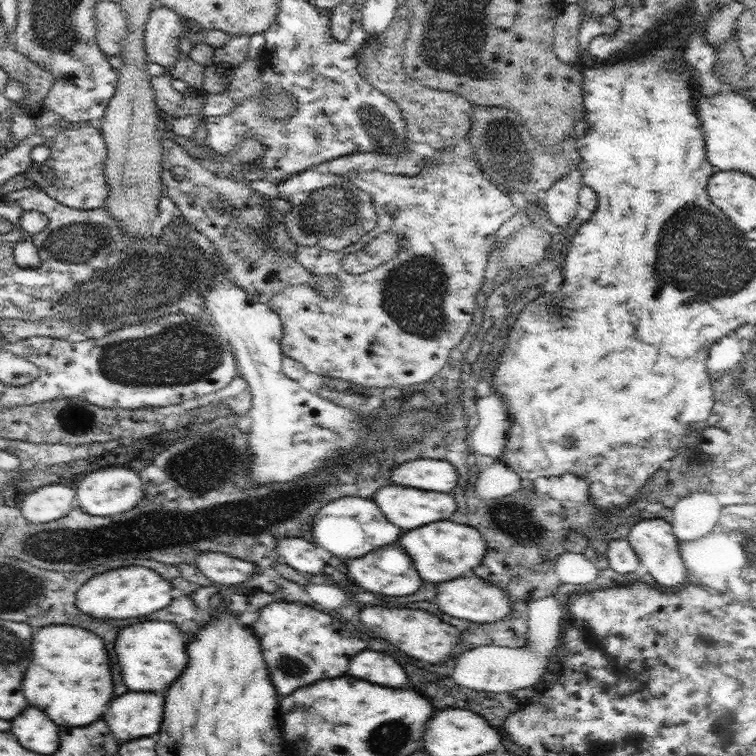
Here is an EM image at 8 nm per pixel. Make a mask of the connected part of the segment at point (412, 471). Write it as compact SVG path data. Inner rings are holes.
M436 457L420 458L414 462L403 462L402 466L396 467L390 484L404 484L436 492L452 492L458 484L458 472L447 460Z

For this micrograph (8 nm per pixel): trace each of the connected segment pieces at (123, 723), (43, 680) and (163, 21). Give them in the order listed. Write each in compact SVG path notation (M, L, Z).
M126 692L118 696L104 720L118 744L140 737L156 736L164 714L164 694Z
M64 624L46 626L34 634L32 656L34 660L30 662L22 684L22 692L28 698L30 706L36 706L46 712L48 718L52 718L58 726L86 726L102 716L106 704L112 700L112 670L104 640L100 640L98 634Z
M156 6L145 26L145 51L151 62L171 69L180 60L179 40L183 36L185 20L174 10Z

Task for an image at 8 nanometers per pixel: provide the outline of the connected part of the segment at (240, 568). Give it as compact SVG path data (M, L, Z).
M220 552L199 554L193 563L213 583L224 585L240 586L258 573L256 564Z

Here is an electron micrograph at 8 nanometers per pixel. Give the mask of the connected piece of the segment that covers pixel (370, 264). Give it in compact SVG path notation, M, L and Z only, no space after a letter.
M392 231L380 233L374 240L367 242L356 252L347 254L343 259L346 272L358 275L374 270L388 262L401 251L399 238Z

